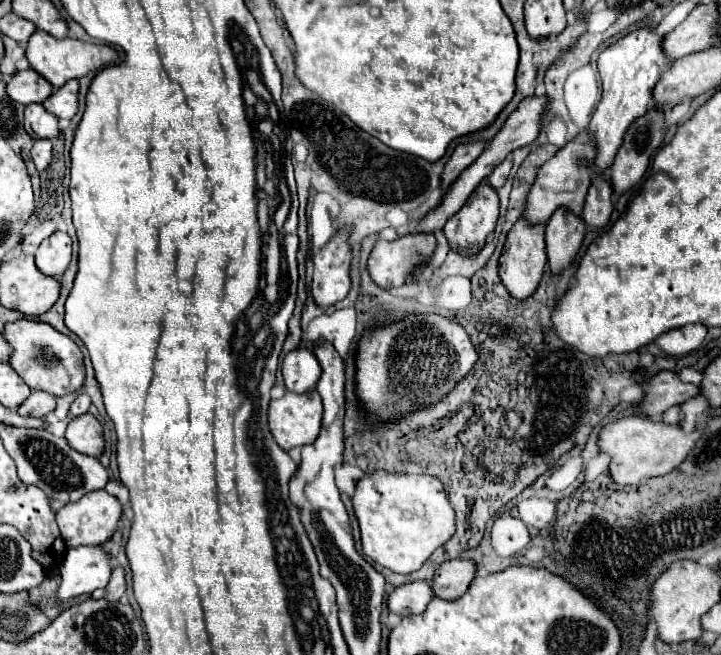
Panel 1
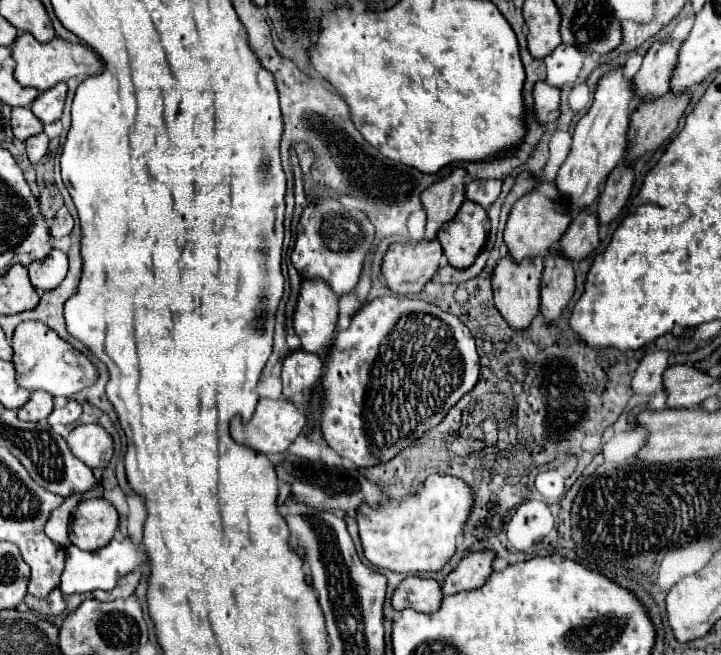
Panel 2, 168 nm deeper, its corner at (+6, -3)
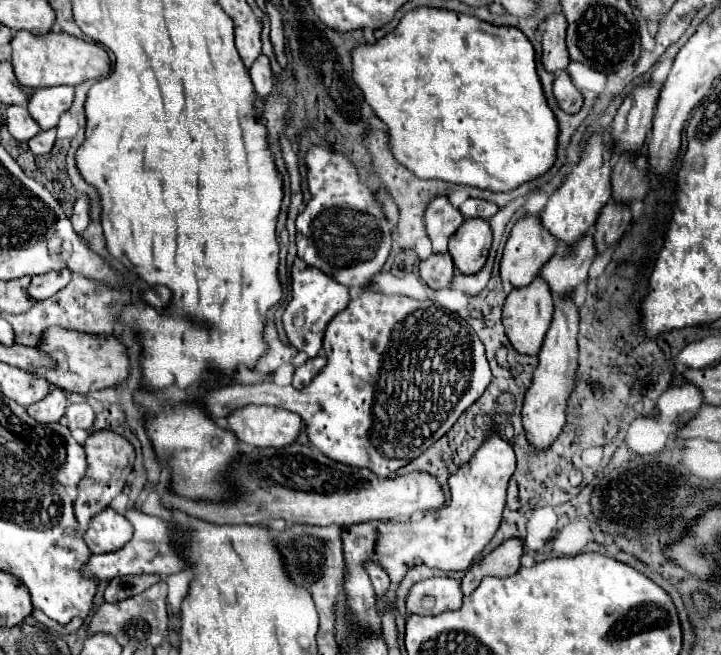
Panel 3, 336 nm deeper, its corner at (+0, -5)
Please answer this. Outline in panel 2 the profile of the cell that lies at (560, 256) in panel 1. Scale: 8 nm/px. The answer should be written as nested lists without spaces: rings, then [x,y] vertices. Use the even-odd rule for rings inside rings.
[[[555,250],[549,252],[545,260],[543,280],[541,280],[541,314],[547,322],[561,316],[575,292],[575,272],[571,262],[559,258]]]

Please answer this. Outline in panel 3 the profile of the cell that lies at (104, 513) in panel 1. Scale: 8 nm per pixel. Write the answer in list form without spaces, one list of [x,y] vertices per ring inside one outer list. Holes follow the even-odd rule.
[[[105,508],[89,520],[89,528],[83,534],[83,540],[89,546],[91,554],[103,554],[123,548],[131,536],[133,528],[127,518],[111,508]]]

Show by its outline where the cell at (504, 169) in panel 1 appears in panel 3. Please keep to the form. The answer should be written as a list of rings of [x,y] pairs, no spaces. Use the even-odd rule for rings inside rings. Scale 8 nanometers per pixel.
[[[467,198],[467,200],[459,206],[459,210],[463,212],[465,218],[483,218],[483,220],[487,220],[487,218],[491,218],[493,214],[497,214],[499,206],[493,204],[493,202],[481,200],[481,198]]]

